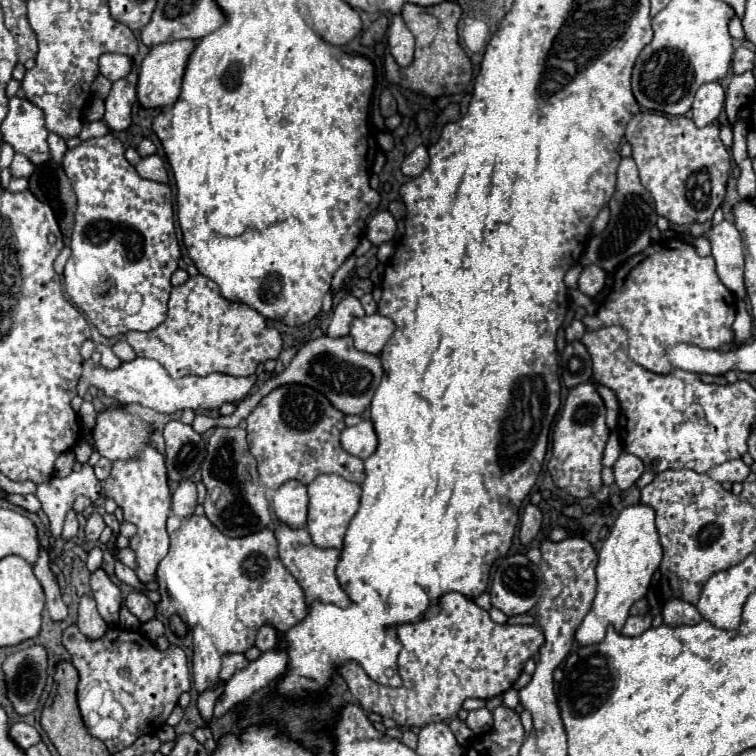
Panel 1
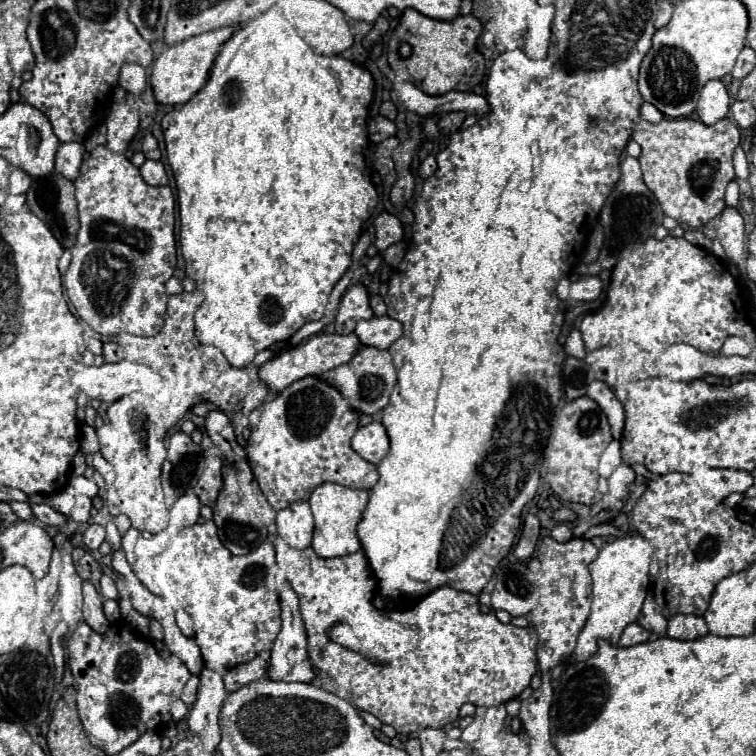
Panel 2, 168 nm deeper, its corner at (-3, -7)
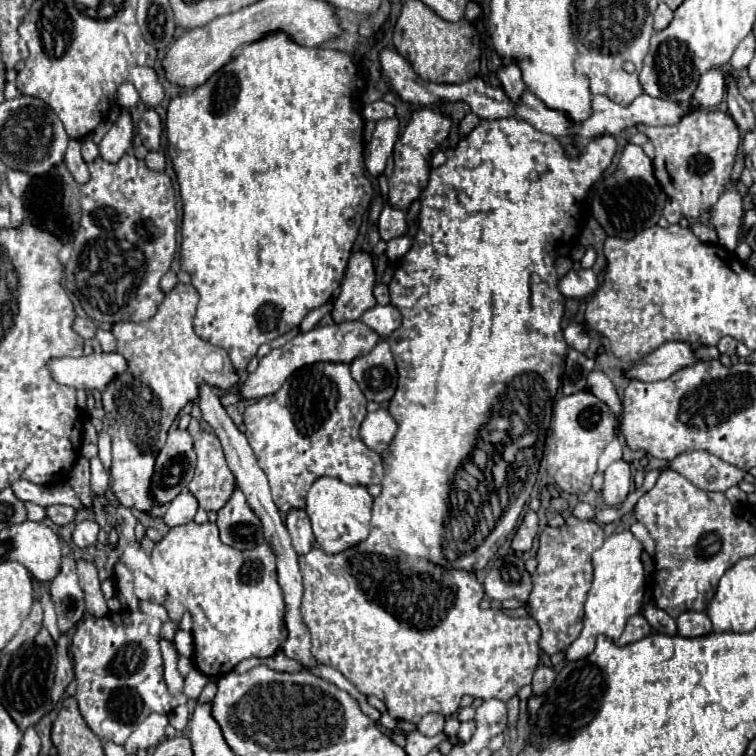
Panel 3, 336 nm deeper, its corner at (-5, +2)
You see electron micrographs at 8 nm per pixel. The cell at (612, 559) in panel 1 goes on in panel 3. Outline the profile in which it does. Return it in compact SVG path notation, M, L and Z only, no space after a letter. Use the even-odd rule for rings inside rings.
M629 530L609 536L605 540L605 544L593 552L595 576L593 576L593 586L591 586L587 602L585 602L583 632L567 648L565 660L575 662L581 658L587 658L595 650L595 638L599 634L603 634L615 642L621 636L627 618L635 616L639 612L641 602L643 602L643 592L645 592L645 572L643 572L641 552L643 552L641 542Z

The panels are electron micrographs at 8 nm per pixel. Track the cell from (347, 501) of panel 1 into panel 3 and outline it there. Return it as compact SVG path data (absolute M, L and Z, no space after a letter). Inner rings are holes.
M327 476L319 478L307 492L307 508L305 508L319 548L323 548L327 554L339 554L363 542L371 530L369 524L371 504L373 498L369 496L365 486L349 486L337 478L327 478Z

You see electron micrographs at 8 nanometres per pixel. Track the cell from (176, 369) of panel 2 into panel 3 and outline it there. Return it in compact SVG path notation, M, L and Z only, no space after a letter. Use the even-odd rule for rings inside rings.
M177 284L165 294L153 318L145 322L117 322L111 328L117 340L115 352L125 356L127 368L103 390L103 408L113 438L111 488L119 502L127 508L143 512L153 508L149 484L157 452L163 448L167 430L179 410L197 398L199 384L207 382L223 394L239 382L227 352L203 342L193 332L197 302L199 294L191 284Z

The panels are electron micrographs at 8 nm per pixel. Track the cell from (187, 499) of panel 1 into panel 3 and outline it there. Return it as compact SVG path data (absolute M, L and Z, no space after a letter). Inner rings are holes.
M183 492L183 494L179 494L179 496L169 504L169 510L167 510L167 514L165 514L163 520L165 520L165 524L167 524L169 528L175 528L175 526L183 526L183 524L191 522L193 516L195 516L195 512L197 512L197 502L195 502L195 498L191 498L191 494Z

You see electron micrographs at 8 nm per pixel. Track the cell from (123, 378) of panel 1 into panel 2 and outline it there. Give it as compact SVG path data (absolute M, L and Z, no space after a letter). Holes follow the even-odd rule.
M123 359L119 363L105 363L101 367L85 367L73 377L73 383L91 399L115 403L131 393L155 395L161 385L161 375L153 367Z

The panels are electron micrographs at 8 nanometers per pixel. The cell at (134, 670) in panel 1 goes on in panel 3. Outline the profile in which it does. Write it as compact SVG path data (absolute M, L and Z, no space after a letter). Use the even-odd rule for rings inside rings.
M113 612L101 618L87 616L73 636L71 656L81 716L101 740L123 746L143 718L153 712L171 714L177 706L163 680L159 638L149 634L149 620L143 612Z

